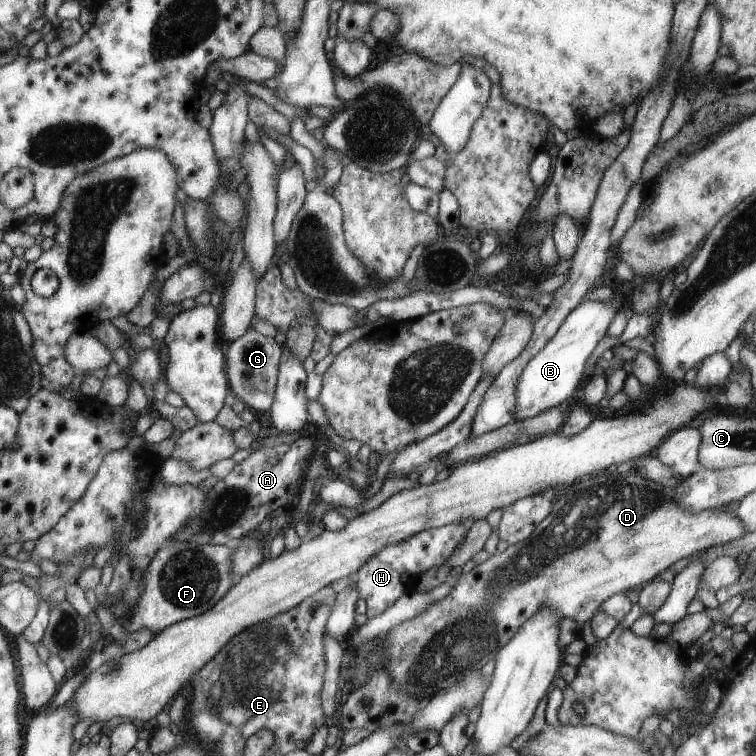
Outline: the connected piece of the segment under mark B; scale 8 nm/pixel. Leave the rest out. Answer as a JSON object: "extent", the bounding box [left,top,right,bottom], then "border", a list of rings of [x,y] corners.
{"extent":[514,293,626,420],"border":[[[613,293],[609,301],[585,300],[579,304],[563,319],[561,326],[555,331],[551,340],[529,359],[525,368],[521,371],[516,382],[516,403],[514,420],[522,420],[534,417],[542,410],[550,409],[567,398],[567,394],[577,388],[575,384],[581,378],[583,364],[595,344],[603,338],[609,322],[619,310],[626,310],[625,297]]]}

